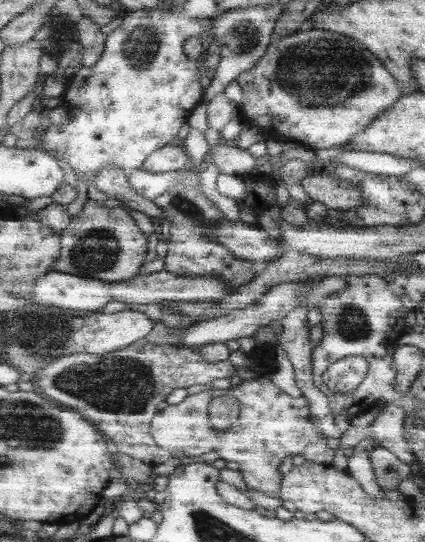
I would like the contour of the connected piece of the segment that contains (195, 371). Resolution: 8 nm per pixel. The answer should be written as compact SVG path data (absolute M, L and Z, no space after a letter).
M142 338L127 348L111 351L109 354L75 353L54 358L40 368L33 383L37 388L41 388L42 392L39 394L45 394L55 406L79 411L84 415L89 423L95 424L101 435L115 442L119 453L155 467L175 456L169 450L159 447L152 436L153 420L160 414L159 404L165 402L175 389L189 388L193 384L207 384L217 378L229 378L235 370L237 367L228 359L211 362L201 356L199 349L177 344L156 345Z

